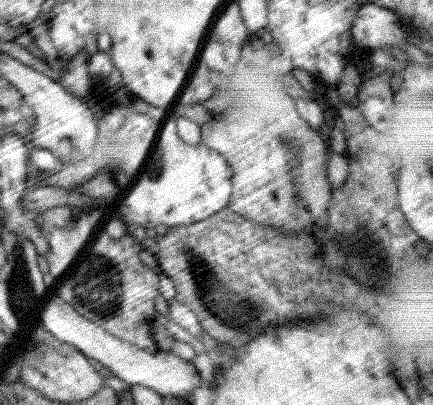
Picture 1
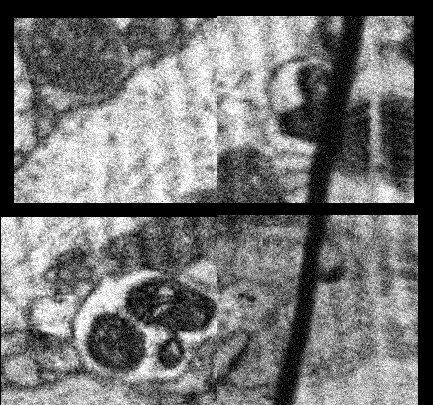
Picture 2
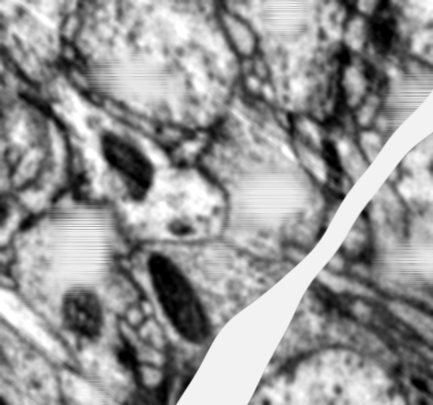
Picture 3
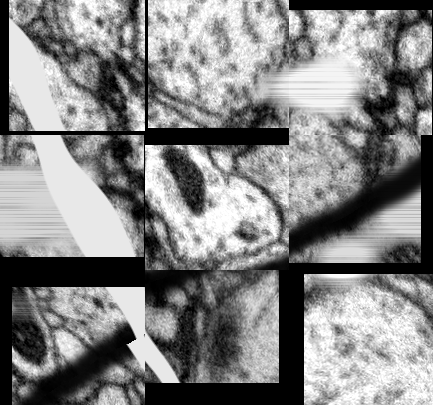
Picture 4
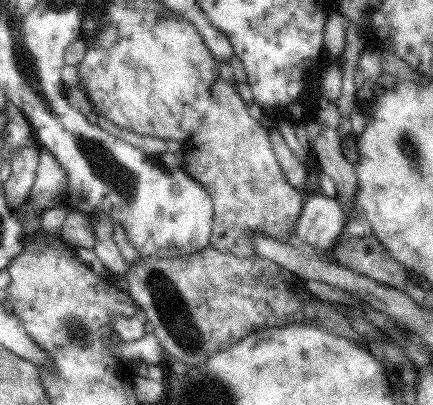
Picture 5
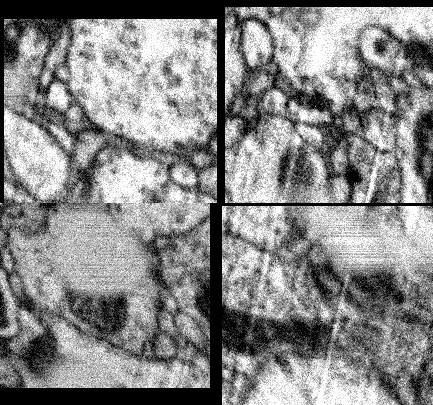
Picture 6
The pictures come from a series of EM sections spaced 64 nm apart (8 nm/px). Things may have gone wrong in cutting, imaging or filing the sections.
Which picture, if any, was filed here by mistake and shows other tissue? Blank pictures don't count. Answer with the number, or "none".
2

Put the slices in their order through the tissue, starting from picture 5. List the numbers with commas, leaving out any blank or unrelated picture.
5, 3, 4, 1, 6

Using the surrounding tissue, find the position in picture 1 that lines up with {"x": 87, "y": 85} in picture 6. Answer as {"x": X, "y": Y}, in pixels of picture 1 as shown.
{"x": 123, "y": 56}

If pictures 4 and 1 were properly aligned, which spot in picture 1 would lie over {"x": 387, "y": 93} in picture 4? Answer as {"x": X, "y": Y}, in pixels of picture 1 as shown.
{"x": 333, "y": 70}

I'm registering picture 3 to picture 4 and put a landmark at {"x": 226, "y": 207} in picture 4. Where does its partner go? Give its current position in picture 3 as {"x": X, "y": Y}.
{"x": 168, "y": 201}

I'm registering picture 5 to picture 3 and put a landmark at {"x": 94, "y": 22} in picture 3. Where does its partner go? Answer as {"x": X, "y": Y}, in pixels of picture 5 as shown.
{"x": 89, "y": 50}

